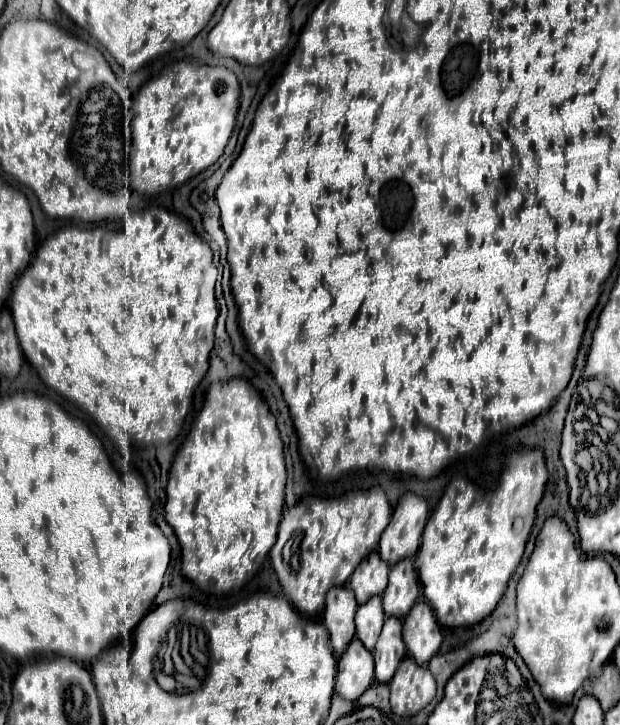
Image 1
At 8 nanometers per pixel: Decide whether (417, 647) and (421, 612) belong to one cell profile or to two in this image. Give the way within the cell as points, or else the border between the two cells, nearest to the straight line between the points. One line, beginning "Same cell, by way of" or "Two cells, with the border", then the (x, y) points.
Same cell, by way of (411, 628)

